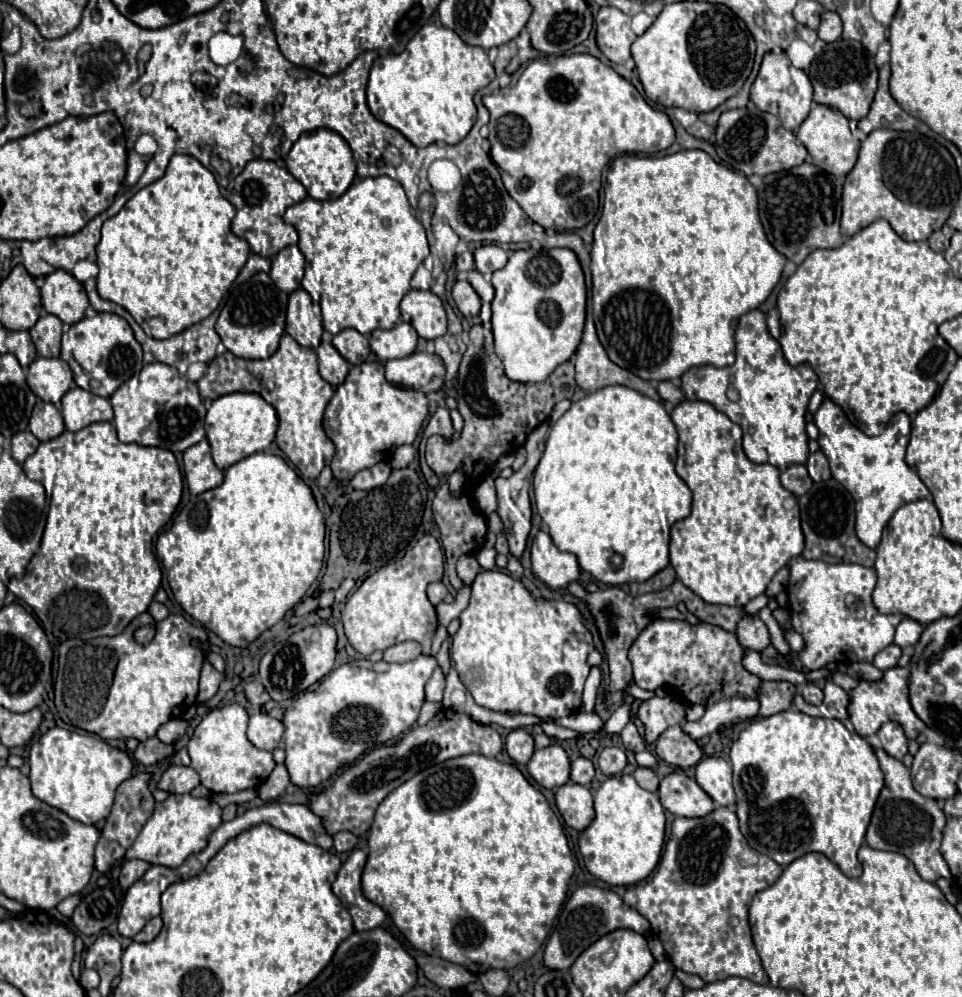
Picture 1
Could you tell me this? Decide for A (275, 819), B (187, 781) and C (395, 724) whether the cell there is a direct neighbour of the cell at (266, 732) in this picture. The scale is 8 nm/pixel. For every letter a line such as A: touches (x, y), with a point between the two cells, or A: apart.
A: apart
B: apart
C: touches (284, 729)

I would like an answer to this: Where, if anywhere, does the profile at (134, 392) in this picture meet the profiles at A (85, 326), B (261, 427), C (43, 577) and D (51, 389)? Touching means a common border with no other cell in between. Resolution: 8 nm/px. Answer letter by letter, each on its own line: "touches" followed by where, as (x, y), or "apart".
A: touches (126, 380)
B: touches (204, 421)
C: touches (137, 443)
D: apart

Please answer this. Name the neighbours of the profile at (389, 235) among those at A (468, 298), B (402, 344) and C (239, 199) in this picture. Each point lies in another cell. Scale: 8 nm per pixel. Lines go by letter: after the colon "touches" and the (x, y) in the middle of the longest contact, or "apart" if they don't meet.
A: apart
B: touches (384, 329)
C: touches (291, 223)

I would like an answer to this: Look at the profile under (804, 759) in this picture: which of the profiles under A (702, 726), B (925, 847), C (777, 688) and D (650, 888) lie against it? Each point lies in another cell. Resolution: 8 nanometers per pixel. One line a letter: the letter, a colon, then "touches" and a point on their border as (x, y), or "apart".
A: touches (749, 720)
B: touches (878, 795)
C: touches (775, 713)
D: touches (772, 859)

